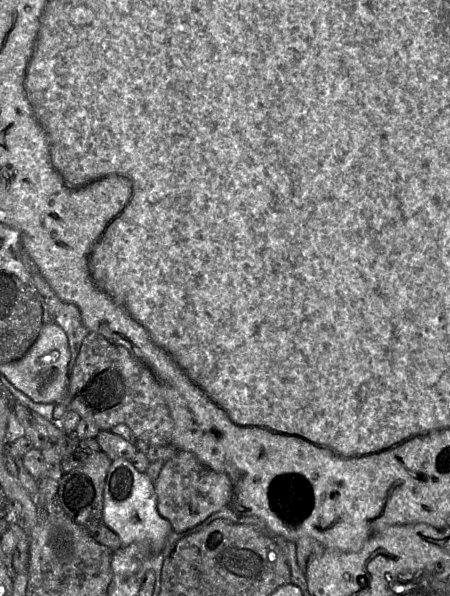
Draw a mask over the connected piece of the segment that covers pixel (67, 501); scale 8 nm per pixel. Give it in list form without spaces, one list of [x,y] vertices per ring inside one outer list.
[[[103,451],[88,454],[78,467],[64,473],[59,482],[58,497],[63,510],[76,524],[82,526],[95,541],[115,552],[123,546],[122,542],[103,520],[104,488],[111,463],[111,458]]]

